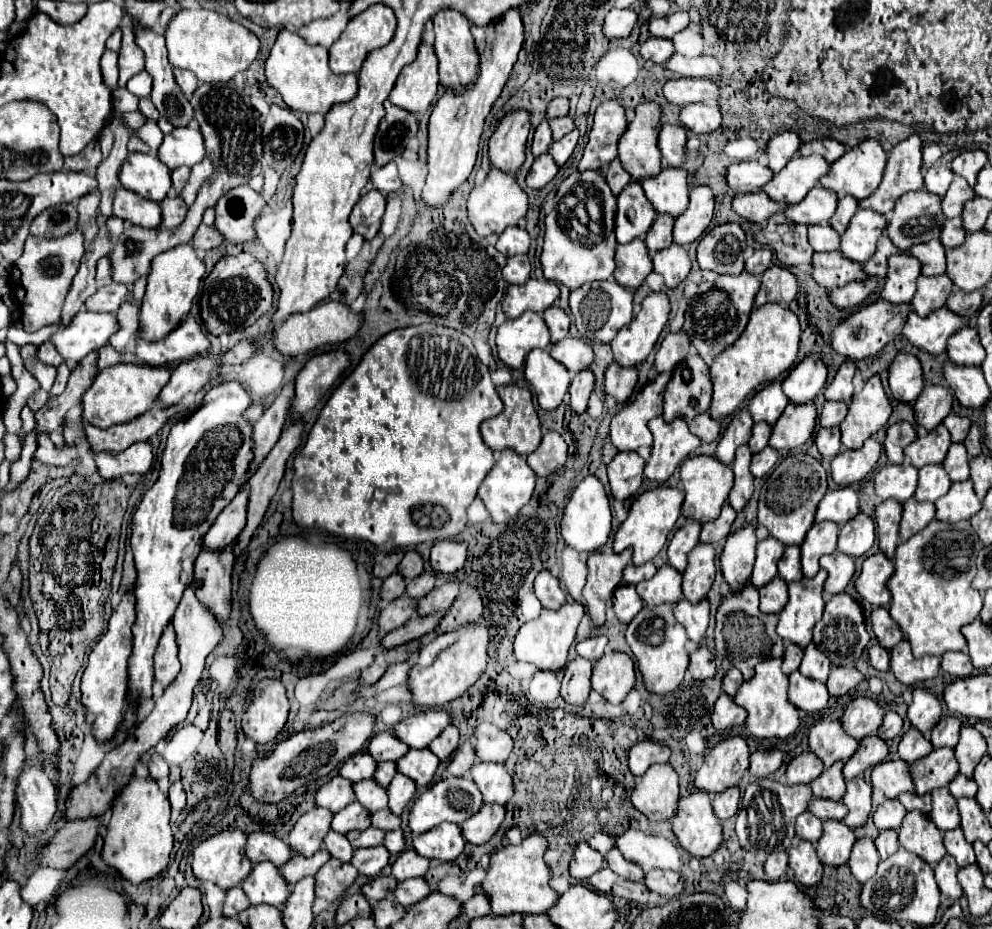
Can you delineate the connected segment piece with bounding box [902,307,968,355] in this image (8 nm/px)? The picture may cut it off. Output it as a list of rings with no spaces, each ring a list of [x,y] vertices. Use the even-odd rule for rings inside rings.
[[[942,307],[938,311],[932,311],[928,317],[918,317],[914,311],[908,315],[906,327],[902,335],[916,347],[922,347],[924,351],[932,355],[946,353],[948,339],[962,327],[966,327],[966,319],[960,315],[950,313],[948,307]]]

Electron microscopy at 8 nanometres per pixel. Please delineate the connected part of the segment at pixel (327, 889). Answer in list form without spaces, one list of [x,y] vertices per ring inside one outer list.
[[[330,859],[316,873],[316,897],[324,897],[330,901],[344,899],[344,893],[350,885],[354,885],[358,871],[352,863],[342,863],[338,859]]]

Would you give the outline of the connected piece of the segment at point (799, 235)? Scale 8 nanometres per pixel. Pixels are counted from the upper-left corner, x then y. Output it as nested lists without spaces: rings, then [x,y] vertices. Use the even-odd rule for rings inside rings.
[[[784,213],[768,219],[756,239],[772,249],[782,265],[810,265],[814,249],[808,243],[806,227],[792,223]]]

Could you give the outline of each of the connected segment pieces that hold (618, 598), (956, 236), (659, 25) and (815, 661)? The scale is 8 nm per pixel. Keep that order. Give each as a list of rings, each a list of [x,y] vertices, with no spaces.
[[[620,585],[612,601],[614,601],[614,613],[622,623],[630,623],[644,605],[634,585]]]
[[[962,217],[958,219],[948,219],[942,227],[942,235],[940,235],[942,243],[946,249],[954,249],[958,245],[962,245],[966,241],[966,231],[962,227]]]
[[[674,11],[668,13],[664,17],[654,17],[648,25],[650,35],[654,37],[664,37],[664,39],[672,39],[678,31],[686,29],[690,25],[690,15],[688,11]]]
[[[812,643],[804,649],[804,659],[800,665],[800,673],[818,681],[826,681],[830,671],[830,661],[826,659],[826,655],[822,655],[822,651],[818,651],[818,647],[814,647]]]

